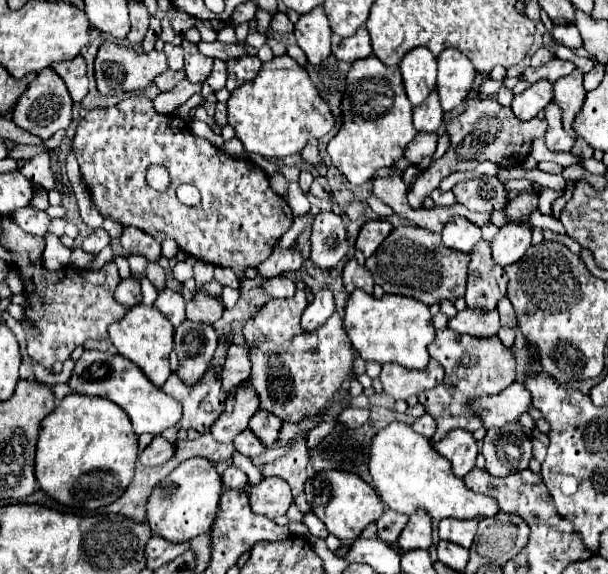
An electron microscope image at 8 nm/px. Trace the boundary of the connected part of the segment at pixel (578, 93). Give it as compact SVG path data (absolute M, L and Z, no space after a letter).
M574 68L574 72L566 78L560 78L556 84L554 84L554 94L556 94L556 102L562 106L564 110L564 116L562 116L562 122L564 122L564 128L570 136L574 136L574 130L572 130L572 122L578 114L578 110L582 108L584 104L584 98L586 98L586 90L584 90L584 84L582 84L582 72L578 68Z

